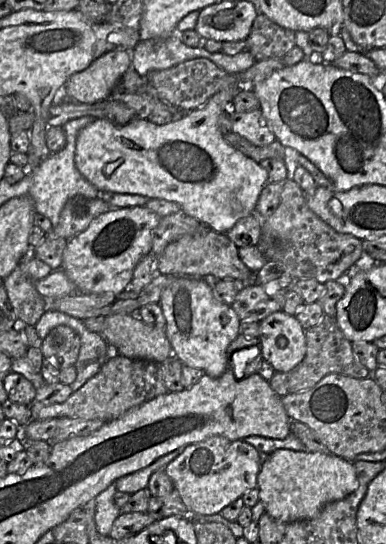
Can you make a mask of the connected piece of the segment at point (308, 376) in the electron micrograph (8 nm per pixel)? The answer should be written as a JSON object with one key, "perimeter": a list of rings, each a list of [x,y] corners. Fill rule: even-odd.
{"perimeter":[[[324,314],[313,327],[306,329],[307,351],[304,359],[288,372],[275,372],[270,380],[272,389],[281,397],[301,392],[315,386],[323,377],[331,373],[342,374],[357,379],[369,376],[369,370],[355,356],[351,341],[339,328],[335,317]]]}

